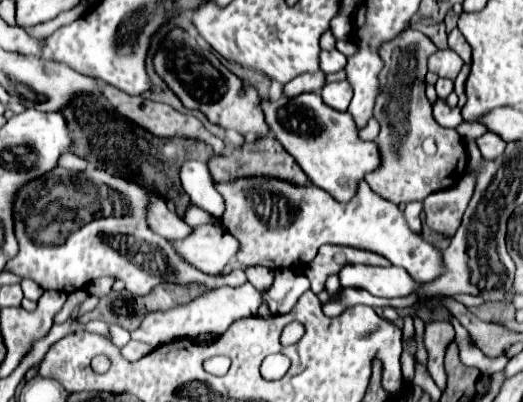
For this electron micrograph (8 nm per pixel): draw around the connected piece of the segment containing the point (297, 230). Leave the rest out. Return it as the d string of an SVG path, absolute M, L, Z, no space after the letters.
M247 176L247 178L237 178L231 182L215 182L215 188L219 190L219 194L225 200L225 212L221 216L223 226L239 242L237 262L241 266L267 266L269 270L297 268L301 264L309 264L315 258L319 246L341 244L341 246L355 246L361 250L385 254L393 266L405 268L409 272L409 276L419 284L435 280L445 270L441 264L441 252L435 246L427 244L419 234L411 232L403 218L403 212L395 204L391 204L391 202L379 198L375 192L371 192L371 188L367 186L365 180L359 180L357 192L349 202L339 202L331 194L327 194L325 190L321 190L313 184L297 186L287 180L267 178L267 176L263 176L263 178Z

